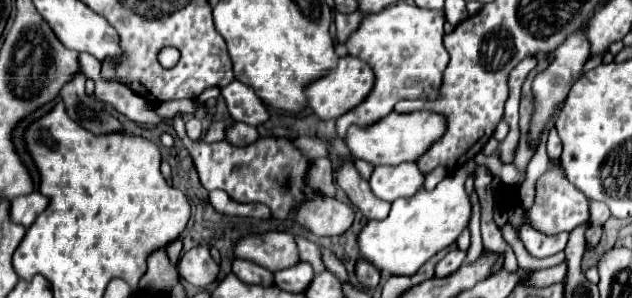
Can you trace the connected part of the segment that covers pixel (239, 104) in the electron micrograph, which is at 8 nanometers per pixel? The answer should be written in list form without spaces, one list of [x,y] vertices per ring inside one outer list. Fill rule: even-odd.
[[[233,81],[225,89],[221,89],[221,95],[225,97],[227,109],[235,121],[259,127],[269,119],[269,111],[263,105],[263,101],[255,95],[255,91],[239,81]]]

